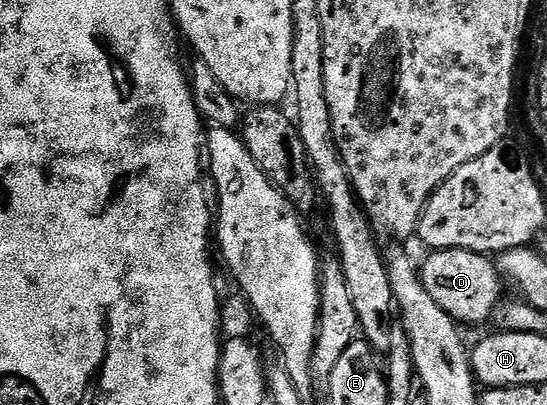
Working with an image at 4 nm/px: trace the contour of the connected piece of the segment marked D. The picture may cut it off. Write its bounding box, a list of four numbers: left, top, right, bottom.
[421,249,505,326]

